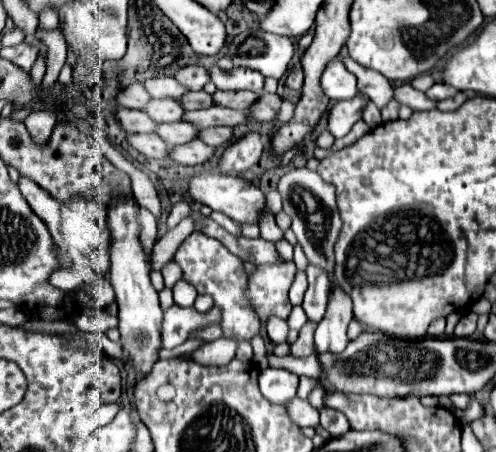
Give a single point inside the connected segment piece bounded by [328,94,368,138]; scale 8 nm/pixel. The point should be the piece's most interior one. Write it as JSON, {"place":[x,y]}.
{"place":[344,115]}

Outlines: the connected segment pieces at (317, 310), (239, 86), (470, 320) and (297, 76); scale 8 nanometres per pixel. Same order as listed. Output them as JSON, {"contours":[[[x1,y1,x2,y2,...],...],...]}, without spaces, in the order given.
{"contours":[[[312,264,308,266,306,276,308,276,310,286,308,286,308,292,304,296,302,308,308,316,308,320,318,322,326,312,326,304,328,304,328,296,330,296,330,282,328,282,328,276]],[[212,66,208,70,208,74,210,74,210,80,216,84,218,90,250,90,250,92,262,94,264,76,256,70,232,68,230,72,224,72,218,66]],[[474,312,464,314,460,318,460,322,456,324,456,328,454,328,454,336,458,336,458,338,472,336,476,332,476,320,478,320,478,314,474,314]],[[296,64,296,66,292,66,292,70,286,76,286,86,290,90,300,90,302,84,304,84,304,72,302,72,302,66]]]}

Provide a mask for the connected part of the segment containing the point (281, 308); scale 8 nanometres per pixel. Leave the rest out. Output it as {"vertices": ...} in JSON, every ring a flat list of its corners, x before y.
{"vertices":[[286,262,280,266,258,266,258,272,250,276,248,300,262,322,266,322,272,314,278,318,290,316,292,304,288,300,288,290,294,282,294,276,294,262]]}

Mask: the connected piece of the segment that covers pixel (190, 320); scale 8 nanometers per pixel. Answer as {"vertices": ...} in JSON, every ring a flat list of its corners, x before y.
{"vertices":[[170,306,164,310,164,326,162,326,162,346,176,348,186,342,194,332,210,326,220,324,220,308,212,308,206,314,196,312,194,308,180,308]]}

